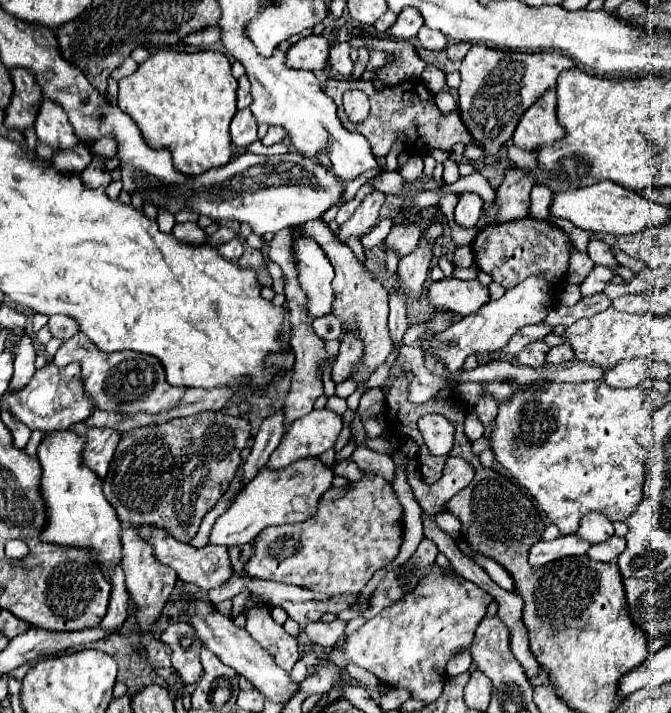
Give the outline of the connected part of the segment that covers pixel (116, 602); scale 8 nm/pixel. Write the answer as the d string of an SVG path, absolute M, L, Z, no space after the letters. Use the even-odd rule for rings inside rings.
M120 565L114 569L114 573L110 573L110 583L112 583L112 593L110 593L108 611L106 611L106 615L100 623L100 625L106 625L106 627L122 625L126 621L128 605L130 605L130 595L128 595L128 589L126 589L124 571L120 569Z

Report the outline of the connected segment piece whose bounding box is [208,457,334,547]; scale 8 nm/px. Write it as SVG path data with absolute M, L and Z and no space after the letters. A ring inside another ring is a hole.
M312 457L300 459L280 471L262 469L262 473L258 473L258 477L254 477L254 481L250 481L250 485L246 485L236 496L234 505L218 517L208 543L238 547L249 543L270 525L306 521L316 513L318 499L330 487L332 477L332 469L324 467L318 459Z

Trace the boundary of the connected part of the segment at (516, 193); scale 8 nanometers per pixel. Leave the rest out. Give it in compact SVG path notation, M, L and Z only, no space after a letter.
M514 169L508 177L504 177L504 183L498 187L498 193L496 193L496 201L500 207L498 223L524 219L528 215L532 185L534 185L534 179L520 169Z

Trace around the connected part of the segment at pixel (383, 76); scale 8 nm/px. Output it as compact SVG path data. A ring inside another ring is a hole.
M364 33L362 39L376 49L384 49L392 55L396 55L396 61L386 67L374 69L376 76L372 82L383 82L386 85L398 85L406 79L420 77L426 63L416 55L414 47L408 41L394 41L388 37L374 37L372 33Z

